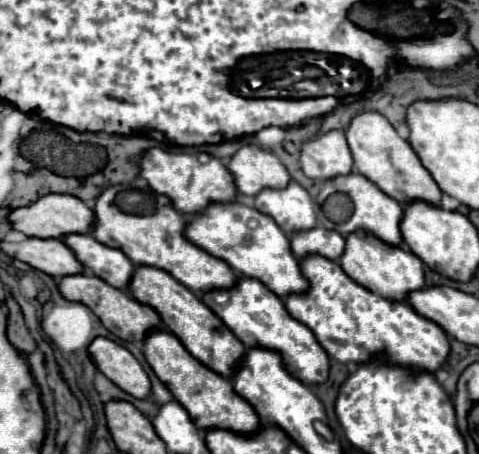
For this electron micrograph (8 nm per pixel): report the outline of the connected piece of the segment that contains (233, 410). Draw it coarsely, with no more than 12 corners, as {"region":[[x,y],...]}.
{"region":[[168,330],[144,338],[154,374],[198,428],[246,434],[260,418]]}

